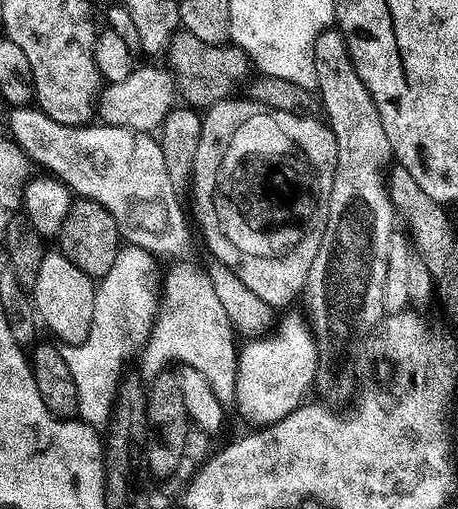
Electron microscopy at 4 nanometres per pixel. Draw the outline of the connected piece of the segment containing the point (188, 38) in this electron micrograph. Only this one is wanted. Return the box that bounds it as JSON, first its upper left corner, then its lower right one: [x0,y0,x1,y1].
[168,30,250,110]

